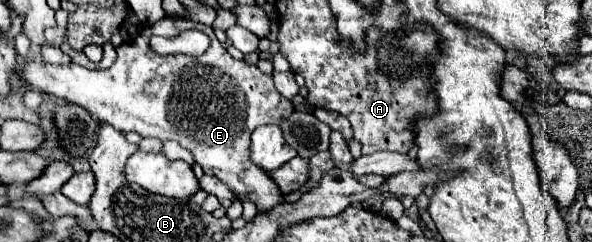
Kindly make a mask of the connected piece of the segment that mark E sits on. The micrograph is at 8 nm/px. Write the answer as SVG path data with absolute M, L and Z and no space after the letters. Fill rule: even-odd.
M167 17L155 25L143 27L141 33L133 41L123 41L121 47L117 49L117 59L109 69L89 71L75 63L51 65L45 61L27 59L23 63L23 67L19 69L19 77L39 91L45 91L49 95L65 99L71 105L83 107L85 111L89 111L89 115L93 115L93 119L97 119L99 123L109 123L113 129L117 129L121 133L133 131L133 133L139 133L141 137L157 137L161 141L167 141L167 139L177 141L181 147L185 147L193 153L195 161L203 167L203 171L207 175L217 175L217 179L221 179L233 191L233 195L237 199L247 197L249 201L253 201L259 213L267 213L275 205L281 205L281 203L297 201L301 192L306 192L307 189L316 186L323 175L335 167L329 150L320 151L309 159L309 181L303 187L303 191L301 189L291 195L281 195L281 191L277 191L277 183L273 183L269 179L269 175L265 171L261 171L261 167L257 167L251 161L251 157L249 157L249 147L251 147L249 141L251 139L249 137L261 125L279 123L281 119L287 119L293 113L291 101L275 91L271 75L261 73L257 69L257 65L251 65L243 59L233 59L227 53L227 49L217 41L211 27L207 27L207 25L193 25L193 27L197 31L203 31L211 39L209 49L203 55L199 55L197 59L189 57L189 55L157 55L151 49L149 39L153 35L165 35L165 37L177 35L177 19Z

